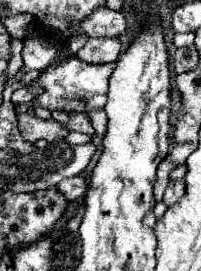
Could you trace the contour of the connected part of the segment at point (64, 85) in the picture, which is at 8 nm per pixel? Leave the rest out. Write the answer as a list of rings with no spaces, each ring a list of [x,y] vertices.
[[[68,56],[62,60],[56,68],[48,66],[42,70],[42,76],[32,84],[32,86],[42,86],[44,94],[40,94],[32,106],[38,108],[48,108],[48,110],[64,110],[64,112],[84,112],[88,114],[94,108],[104,108],[106,106],[106,94],[108,94],[108,80],[114,70],[114,64],[88,64],[78,60],[76,56]]]

